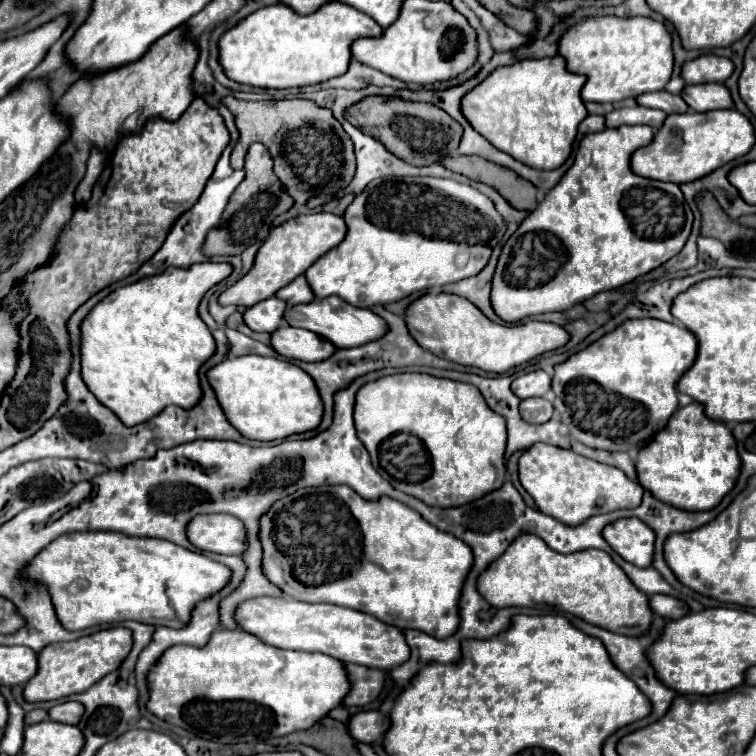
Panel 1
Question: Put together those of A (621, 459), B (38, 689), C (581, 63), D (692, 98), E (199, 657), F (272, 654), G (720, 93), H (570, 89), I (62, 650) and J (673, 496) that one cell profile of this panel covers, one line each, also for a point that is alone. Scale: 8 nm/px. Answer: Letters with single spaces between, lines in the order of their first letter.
A
B I
C
D G
E F
H
J

